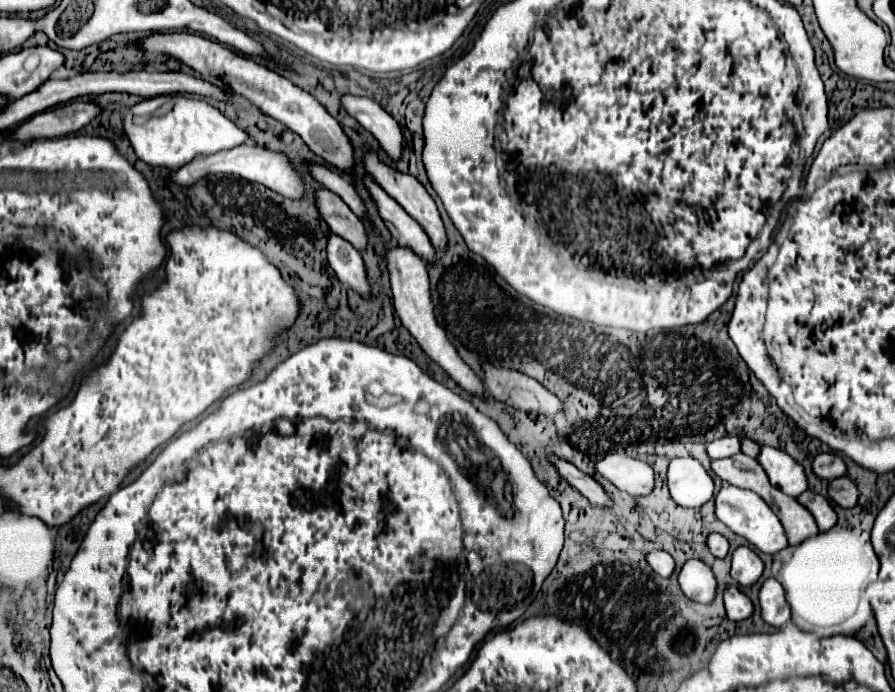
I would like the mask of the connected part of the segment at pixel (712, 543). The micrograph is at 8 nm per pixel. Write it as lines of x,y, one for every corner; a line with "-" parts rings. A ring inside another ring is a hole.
710,534
710,536
708,536
708,548
710,548
710,552
712,552
714,556
726,558
730,544
728,544
728,540
726,540
722,534

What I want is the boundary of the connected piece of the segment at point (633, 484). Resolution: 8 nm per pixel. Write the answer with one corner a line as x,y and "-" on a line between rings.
608,454
596,464
596,472
608,478
618,490
634,498
648,496
654,490
654,470
648,462
626,454

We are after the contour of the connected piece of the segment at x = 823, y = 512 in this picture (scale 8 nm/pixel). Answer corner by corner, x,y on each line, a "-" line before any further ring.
806,490
806,492
802,492
798,496
798,502
812,512
812,516
818,522
818,528
822,532
830,530
836,524
836,512
834,512
834,508
830,506
830,502
824,496
814,494
812,490

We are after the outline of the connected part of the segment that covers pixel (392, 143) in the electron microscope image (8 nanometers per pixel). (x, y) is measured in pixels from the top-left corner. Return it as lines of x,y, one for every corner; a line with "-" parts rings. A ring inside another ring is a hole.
342,96
342,104
380,144
380,148
398,162
402,158
402,132
398,122
374,100
362,96

